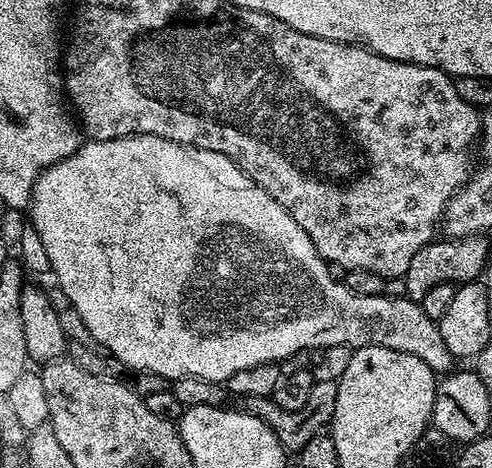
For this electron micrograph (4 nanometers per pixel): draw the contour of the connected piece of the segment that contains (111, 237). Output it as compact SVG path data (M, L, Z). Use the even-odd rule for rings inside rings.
M125 136L124 138L116 138L115 140L90 140L78 147L71 156L64 158L60 162L56 162L50 168L47 168L45 172L41 172L38 175L38 180L34 184L34 198L28 208L28 213L29 212L30 220L34 223L34 232L38 235L39 242L42 243L42 252L46 255L46 260L50 263L50 268L54 271L55 278L58 279L57 287L64 294L68 294L72 306L76 306L76 314L80 314L80 318L84 318L84 326L88 326L91 341L93 341L95 345L105 349L109 355L118 359L122 365L133 368L136 372L160 374L167 382L173 382L185 376L229 382L232 378L232 374L236 374L239 370L248 370L248 366L273 364L286 360L297 352L315 350L314 348L318 348L317 350L325 350L332 346L340 346L341 344L347 344L348 347L352 349L362 348L365 344L371 344L372 346L384 346L388 350L407 352L416 358L420 358L420 362L427 364L436 374L449 373L451 369L455 367L455 357L450 355L448 346L444 346L444 338L440 338L437 320L428 318L428 314L424 314L421 303L415 302L406 296L356 294L345 282L339 279L339 277L337 280L337 278L330 273L330 271L332 271L331 265L322 259L322 256L316 250L316 246L312 246L312 238L308 238L308 234L304 234L304 226L300 226L300 222L296 222L296 218L292 218L292 214L288 214L288 210L284 210L284 206L280 206L280 202L276 202L276 198L272 198L272 194L268 194L259 184L252 182L252 178L248 178L248 174L244 174L244 170L240 170L240 166L236 166L236 162L232 162L224 154L216 154L212 150L200 150L199 148L193 148L187 144L165 140L159 136Z

